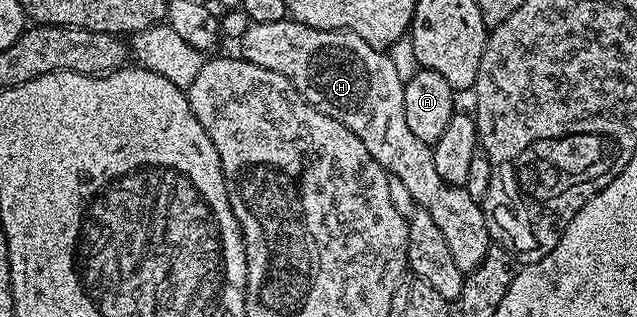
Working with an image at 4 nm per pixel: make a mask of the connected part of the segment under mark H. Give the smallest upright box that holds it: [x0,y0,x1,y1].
[237,17,493,272]

